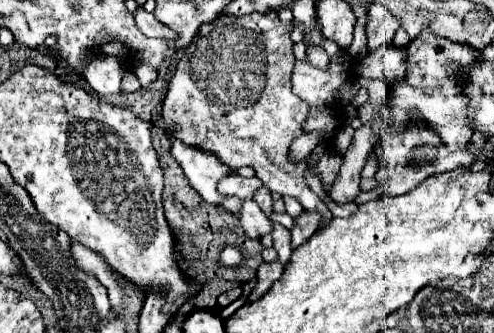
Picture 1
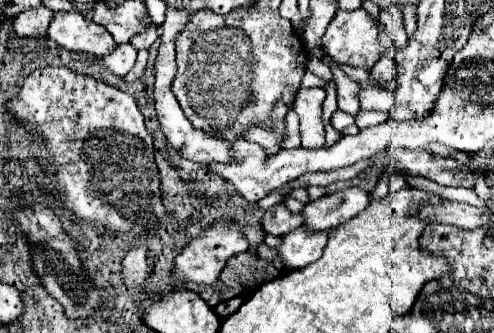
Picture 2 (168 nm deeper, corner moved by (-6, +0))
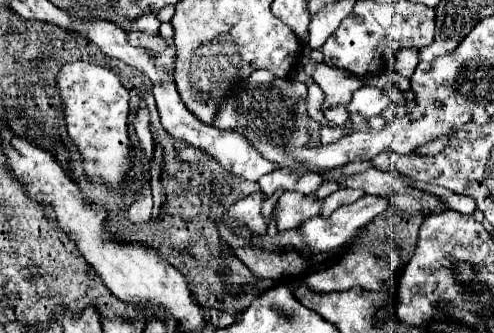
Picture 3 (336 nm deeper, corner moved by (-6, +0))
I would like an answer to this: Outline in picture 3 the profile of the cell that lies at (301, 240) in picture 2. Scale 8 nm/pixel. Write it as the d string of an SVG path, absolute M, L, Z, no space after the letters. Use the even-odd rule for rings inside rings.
M364 195L356 203L332 213L332 217L328 219L320 215L308 219L300 227L300 235L304 237L312 253L332 251L350 243L356 237L356 233L386 207L388 201L380 201L380 197Z

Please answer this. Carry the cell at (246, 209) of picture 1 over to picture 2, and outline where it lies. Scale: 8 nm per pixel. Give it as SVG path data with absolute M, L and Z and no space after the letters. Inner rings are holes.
M284 203L280 205L274 205L270 207L266 213L264 213L264 219L262 219L262 229L270 235L284 235L284 233L290 233L292 229L300 227L302 225L302 213L290 213L288 207Z

